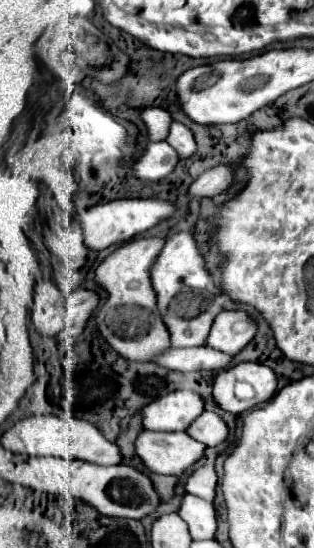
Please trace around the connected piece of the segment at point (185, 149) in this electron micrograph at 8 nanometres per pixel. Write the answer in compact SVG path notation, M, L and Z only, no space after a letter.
M173 123L165 141L179 153L181 159L191 157L197 151L197 143L193 139L193 133L183 123Z

